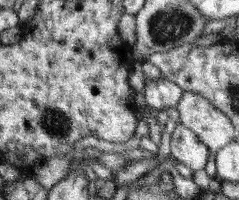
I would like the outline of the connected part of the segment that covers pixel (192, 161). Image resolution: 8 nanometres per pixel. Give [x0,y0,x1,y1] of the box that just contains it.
[169,122,211,171]

